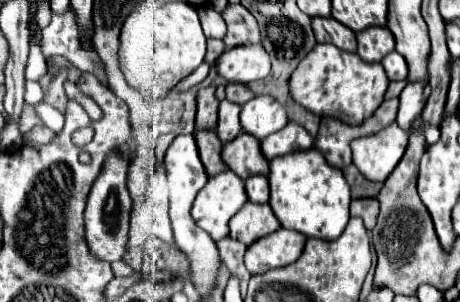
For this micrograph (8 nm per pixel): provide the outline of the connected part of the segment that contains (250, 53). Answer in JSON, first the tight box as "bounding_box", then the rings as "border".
{"bounding_box":[217,43,271,83],"border":[[[261,43],[239,45],[217,59],[217,71],[229,83],[251,83],[265,79],[271,71],[271,57]]]}

